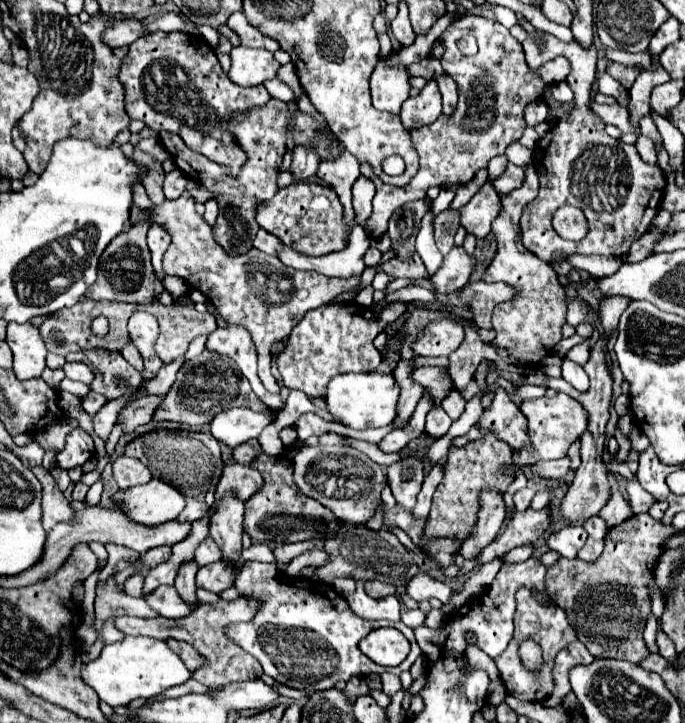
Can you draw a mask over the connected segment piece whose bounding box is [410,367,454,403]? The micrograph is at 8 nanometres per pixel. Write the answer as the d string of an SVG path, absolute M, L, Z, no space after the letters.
M420 367L420 369L414 369L410 377L412 377L412 381L420 383L422 387L432 389L436 403L440 403L454 389L454 383L452 383L448 371L442 367Z

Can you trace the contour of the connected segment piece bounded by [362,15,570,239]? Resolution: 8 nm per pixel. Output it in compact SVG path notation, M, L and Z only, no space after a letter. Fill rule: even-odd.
M466 15L454 21L440 39L446 45L446 53L442 57L444 71L458 83L460 89L458 107L452 117L440 115L434 123L408 131L412 145L420 157L420 169L406 187L386 185L374 175L372 165L362 165L362 175L372 179L376 185L374 211L366 221L366 233L372 239L378 239L386 233L388 219L404 203L426 199L426 191L434 185L464 185L474 177L478 169L486 167L492 157L502 155L504 149L512 141L520 139L522 131L526 129L522 113L524 105L540 99L546 83L564 81L570 73L570 61L566 57L556 57L538 71L530 71L524 61L522 45L510 35L510 31L498 21L484 19L480 15ZM466 35L472 35L478 43L478 53L472 57L466 57L458 51L458 39Z

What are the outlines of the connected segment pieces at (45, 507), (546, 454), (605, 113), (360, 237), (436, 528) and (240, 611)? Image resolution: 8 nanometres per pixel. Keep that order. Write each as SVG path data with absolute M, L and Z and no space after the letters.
M34 467L34 473L36 477L40 477L40 483L44 487L44 495L42 495L42 523L44 523L44 529L52 529L52 525L60 523L60 521L74 521L74 515L76 511L72 509L70 501L64 497L64 493L58 489L56 481L52 479L52 475L42 469L42 467Z
M556 393L554 397L540 397L540 399L526 399L520 405L521 412L528 419L530 437L534 443L536 453L520 453L520 461L512 461L512 469L518 471L518 467L532 465L536 459L560 459L566 457L570 445L580 439L588 427L588 411L576 401L574 397L566 393Z
M596 101L590 105L590 111L596 115L596 117L602 117L602 121L606 125L614 125L618 127L622 133L630 133L632 127L628 123L628 109L622 107L622 105L598 105Z
M354 217L353 223L350 243L346 249L342 249L338 253L330 253L324 257L304 257L302 253L290 251L290 249L286 249L286 245L282 245L280 259L288 267L302 269L302 271L316 271L326 277L340 277L340 279L360 277L365 265L363 256L370 249L370 239L364 233L364 229L358 225L356 217Z
M488 433L476 441L468 441L464 447L452 445L444 467L444 479L434 491L432 511L424 525L424 537L426 539L450 537L458 543L468 539L478 519L480 491L484 487L496 487L500 493L506 493L508 487L514 483L516 475L508 469L510 459L512 459L512 449L494 433Z
M238 597L236 601L222 601L220 599L218 603L198 605L196 613L190 613L188 617L182 617L182 619L164 619L164 617L140 619L140 617L126 617L124 615L124 617L116 617L114 625L124 635L148 635L154 639L174 637L174 639L182 639L182 641L190 643L204 659L202 669L198 667L192 673L192 677L210 689L218 689L218 687L234 683L234 681L258 679L262 675L260 663L256 659L252 659L252 655L248 655L244 649L230 649L230 639L224 633L226 625L250 621L254 617L254 613L256 613L256 601L252 601L250 597Z

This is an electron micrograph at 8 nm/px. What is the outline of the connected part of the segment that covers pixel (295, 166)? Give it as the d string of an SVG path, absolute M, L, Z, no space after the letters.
M310 145L294 147L294 159L290 167L290 171L294 173L294 181L308 179L310 175L316 173L318 165L320 165L320 155L316 153L316 149L312 149Z

